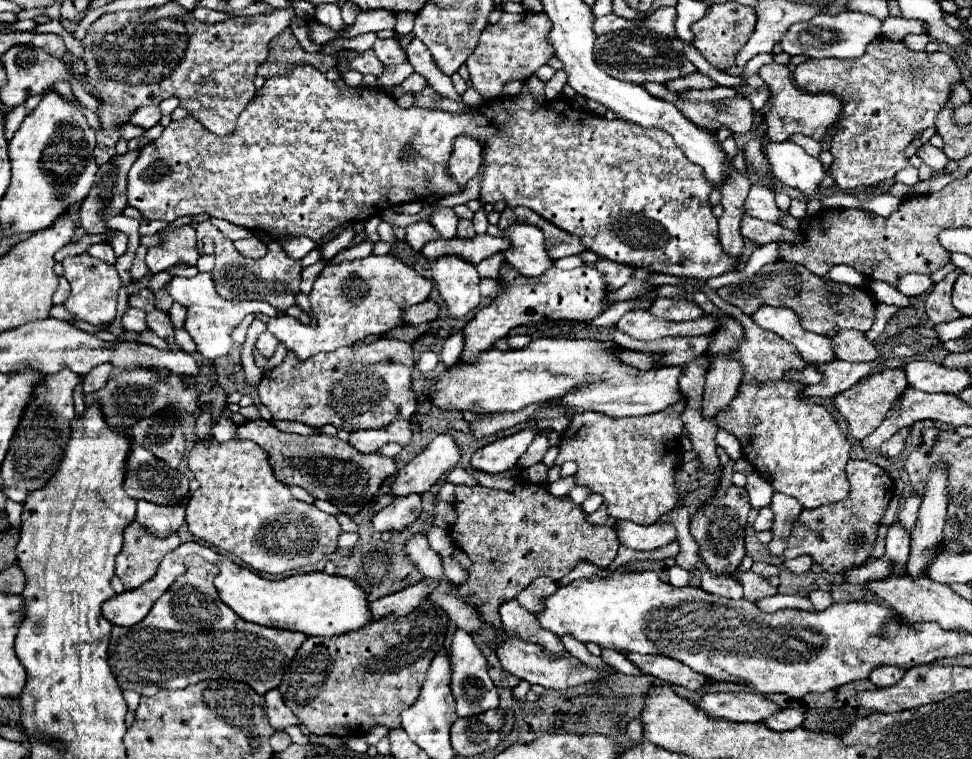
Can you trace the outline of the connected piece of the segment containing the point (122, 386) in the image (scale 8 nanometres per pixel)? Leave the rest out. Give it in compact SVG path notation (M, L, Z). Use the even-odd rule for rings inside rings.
M113 368L107 386L101 388L99 392L87 394L85 404L99 402L107 424L133 428L141 418L147 418L167 406L179 406L187 412L193 412L197 408L197 396L199 396L197 386L185 384L183 380L179 380L179 376L167 376L165 380L159 380L159 376L155 376L155 372L149 368L135 368L135 370Z

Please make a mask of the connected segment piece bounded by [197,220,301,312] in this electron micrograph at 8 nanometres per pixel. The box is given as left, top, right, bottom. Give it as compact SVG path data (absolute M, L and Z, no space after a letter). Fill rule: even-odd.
M203 220L197 224L197 236L209 236L215 242L215 268L213 268L213 280L219 296L225 300L265 300L273 308L285 312L289 306L297 306L297 294L301 292L299 282L301 282L301 262L291 260L285 256L285 252L275 244L267 244L267 254L259 260L251 260L241 256L233 242L225 238L209 220Z

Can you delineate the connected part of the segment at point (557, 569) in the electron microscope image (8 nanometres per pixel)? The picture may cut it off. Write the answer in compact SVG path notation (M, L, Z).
M521 484L513 492L489 490L485 486L457 486L457 520L449 534L457 548L461 548L473 562L469 570L469 578L459 586L459 598L471 604L477 612L481 612L483 620L489 624L499 622L499 604L513 600L523 588L531 584L533 578L551 576L561 580L569 574L581 560L593 562L601 568L607 568L617 556L617 536L609 526L593 526L585 520L585 512L581 506L573 504L567 496L555 498L547 492L545 484Z

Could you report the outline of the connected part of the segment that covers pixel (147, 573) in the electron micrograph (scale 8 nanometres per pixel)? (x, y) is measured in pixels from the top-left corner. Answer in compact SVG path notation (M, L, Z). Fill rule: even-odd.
M137 522L125 528L123 548L115 562L115 574L125 584L125 590L135 590L151 580L163 556L181 544L177 534L169 538L155 538Z

